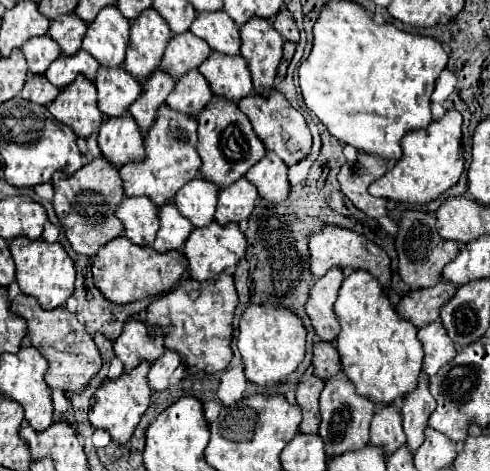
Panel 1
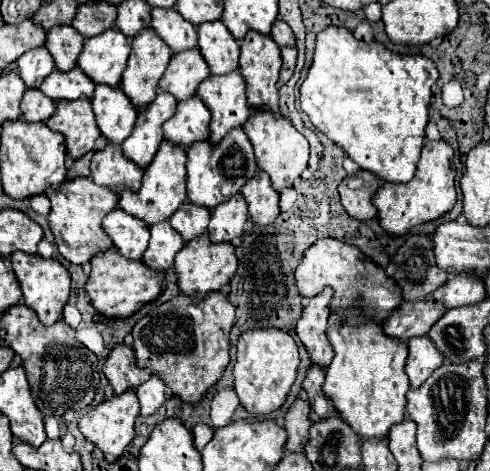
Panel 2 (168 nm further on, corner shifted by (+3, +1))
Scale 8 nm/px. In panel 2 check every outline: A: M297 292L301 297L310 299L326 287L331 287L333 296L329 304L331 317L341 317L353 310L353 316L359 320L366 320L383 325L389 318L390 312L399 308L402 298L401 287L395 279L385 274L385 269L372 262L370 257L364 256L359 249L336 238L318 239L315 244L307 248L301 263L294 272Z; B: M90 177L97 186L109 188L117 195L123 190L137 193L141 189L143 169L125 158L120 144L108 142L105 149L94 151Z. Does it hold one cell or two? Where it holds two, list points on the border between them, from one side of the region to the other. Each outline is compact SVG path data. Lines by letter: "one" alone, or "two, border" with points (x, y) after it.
A: one
B: one

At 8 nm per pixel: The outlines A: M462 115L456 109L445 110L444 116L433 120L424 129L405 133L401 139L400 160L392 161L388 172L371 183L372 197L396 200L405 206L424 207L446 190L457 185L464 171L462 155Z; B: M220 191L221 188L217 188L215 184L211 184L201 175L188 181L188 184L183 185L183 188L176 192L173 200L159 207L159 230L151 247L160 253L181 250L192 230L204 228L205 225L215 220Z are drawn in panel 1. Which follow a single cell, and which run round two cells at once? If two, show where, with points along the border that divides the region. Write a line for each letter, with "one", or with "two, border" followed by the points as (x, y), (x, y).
A: one
B: two, border (174, 199), (176, 208), (194, 228)

